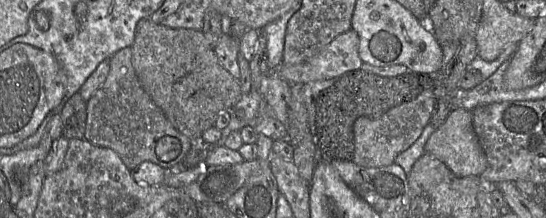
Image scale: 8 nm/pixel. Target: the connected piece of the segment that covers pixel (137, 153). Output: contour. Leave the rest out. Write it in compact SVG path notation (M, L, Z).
M131 47L120 49L110 58L107 78L86 107L84 138L93 145L115 151L129 170L150 161L167 171L175 171L191 148L192 140L173 126L141 86L132 64Z

